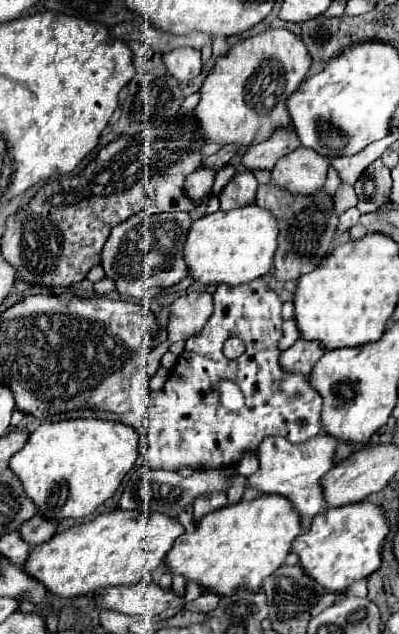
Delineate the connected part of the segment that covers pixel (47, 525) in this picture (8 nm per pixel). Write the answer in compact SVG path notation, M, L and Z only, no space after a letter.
M36 515L32 517L30 521L26 521L24 525L18 527L18 533L22 535L22 539L30 545L30 547L36 547L40 543L46 543L48 539L52 539L56 531L56 523L54 521L46 521L44 517Z

